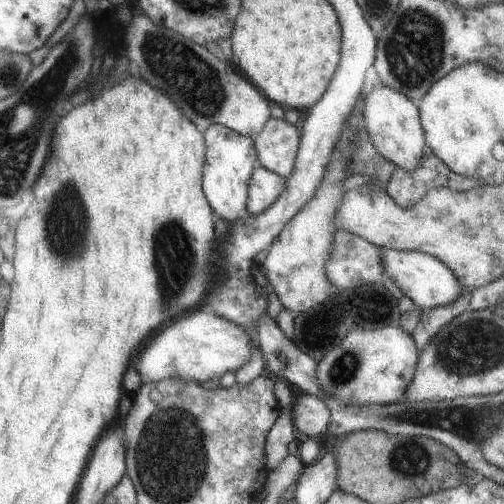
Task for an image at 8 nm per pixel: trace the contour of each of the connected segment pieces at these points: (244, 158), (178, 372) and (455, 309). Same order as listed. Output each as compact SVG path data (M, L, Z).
M218 123L210 125L203 132L205 142L205 163L202 188L211 209L232 224L242 216L248 202L249 180L257 164L255 142L251 136L237 133Z
M195 310L164 325L163 329L158 331L150 342L144 344L142 350L139 350L132 358L132 366L139 372L143 382L180 377L204 384L206 380L220 379L225 372L235 373L240 370L244 364L248 364L252 348L258 348L258 346L241 326L215 314Z
M462 288L458 298L452 302L431 309L420 309L418 324L411 334L418 350L422 350L447 322L466 311L472 289Z

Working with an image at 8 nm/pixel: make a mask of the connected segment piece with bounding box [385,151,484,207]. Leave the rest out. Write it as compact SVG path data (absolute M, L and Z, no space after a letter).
M426 152L423 163L415 171L396 167L385 184L385 191L398 206L414 206L433 188L446 187L451 191L465 191L484 186L479 179L463 177L450 170L442 160Z

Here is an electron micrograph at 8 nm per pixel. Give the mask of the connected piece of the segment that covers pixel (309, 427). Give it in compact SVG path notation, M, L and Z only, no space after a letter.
M316 395L298 396L290 409L291 421L304 436L319 439L327 432L330 411L326 402Z

